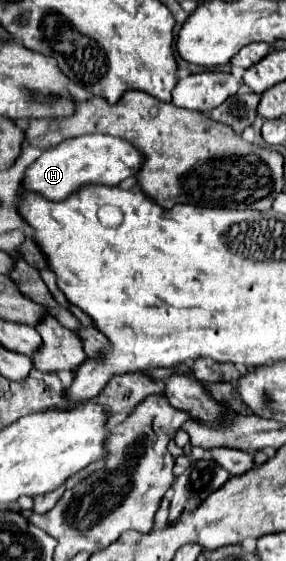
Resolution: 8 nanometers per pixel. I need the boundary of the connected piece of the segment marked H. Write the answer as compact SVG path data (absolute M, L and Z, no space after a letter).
M92 133L92 135L80 135L74 139L68 139L54 149L48 149L38 157L32 165L26 167L22 189L38 193L52 201L64 201L68 195L80 191L86 185L118 185L120 181L136 175L136 171L142 167L142 155L140 151L128 143L126 139Z

